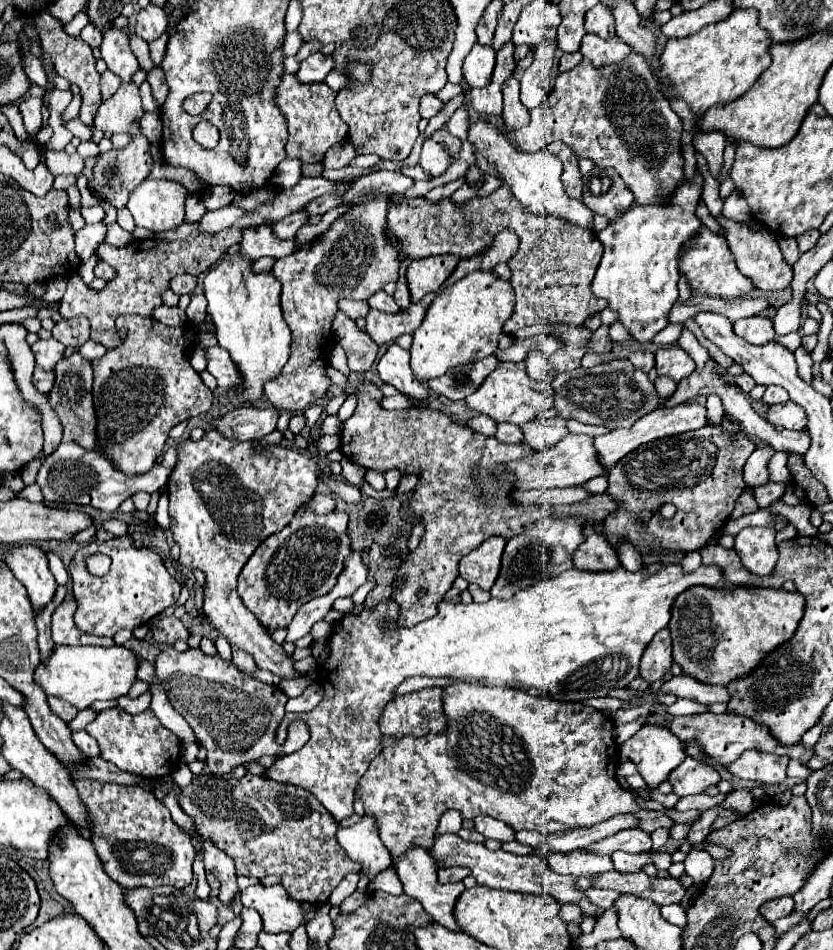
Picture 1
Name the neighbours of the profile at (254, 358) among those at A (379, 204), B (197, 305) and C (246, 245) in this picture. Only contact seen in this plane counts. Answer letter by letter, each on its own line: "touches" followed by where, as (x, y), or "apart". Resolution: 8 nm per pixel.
A: touches (287, 327)
B: touches (207, 304)
C: touches (242, 255)

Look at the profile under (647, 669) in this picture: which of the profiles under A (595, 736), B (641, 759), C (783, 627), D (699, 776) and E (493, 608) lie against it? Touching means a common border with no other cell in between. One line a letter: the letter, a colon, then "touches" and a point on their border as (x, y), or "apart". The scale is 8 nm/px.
A: apart
B: apart
C: touches (670, 643)
D: apart
E: touches (645, 648)

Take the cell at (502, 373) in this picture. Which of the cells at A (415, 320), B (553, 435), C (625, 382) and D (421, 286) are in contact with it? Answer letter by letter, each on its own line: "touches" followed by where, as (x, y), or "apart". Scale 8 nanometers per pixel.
A: apart
B: touches (528, 421)
C: touches (539, 380)
D: apart

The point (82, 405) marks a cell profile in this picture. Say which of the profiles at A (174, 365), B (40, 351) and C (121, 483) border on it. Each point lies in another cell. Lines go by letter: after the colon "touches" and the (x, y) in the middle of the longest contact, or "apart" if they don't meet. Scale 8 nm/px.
A: touches (93, 405)
B: touches (57, 363)
C: touches (79, 445)

